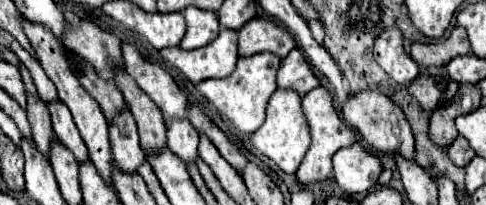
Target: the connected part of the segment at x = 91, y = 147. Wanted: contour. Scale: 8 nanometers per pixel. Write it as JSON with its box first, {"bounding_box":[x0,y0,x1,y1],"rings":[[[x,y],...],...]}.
{"bounding_box":[22,17,112,185],"rings":[[[22,17],[24,21],[24,33],[28,35],[28,41],[32,45],[32,49],[36,49],[38,61],[44,67],[46,75],[50,77],[50,81],[56,85],[58,89],[58,97],[68,105],[68,109],[72,111],[72,117],[76,121],[76,127],[88,147],[88,155],[92,159],[92,163],[96,165],[98,173],[106,179],[108,185],[112,185],[112,177],[110,177],[110,169],[112,169],[112,151],[110,151],[110,139],[108,139],[108,123],[106,117],[100,109],[100,105],[96,105],[96,99],[88,95],[88,91],[80,85],[80,81],[76,79],[76,75],[70,69],[70,63],[64,59],[64,45],[60,41],[56,41],[56,37],[52,37],[52,33],[48,33],[48,29],[44,29],[42,25],[32,25],[32,21],[28,21],[26,17]]]}

